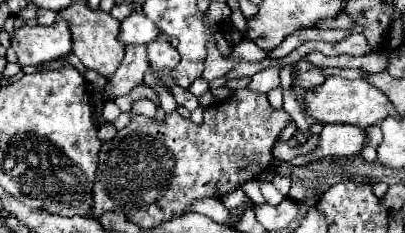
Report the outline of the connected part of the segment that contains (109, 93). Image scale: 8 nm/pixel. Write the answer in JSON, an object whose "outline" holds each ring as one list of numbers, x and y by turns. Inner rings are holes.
{"outline":[[126,46,126,56,114,76,108,80,104,88,104,100,114,100,118,96,128,94,142,82,144,72,150,68,146,46]]}

